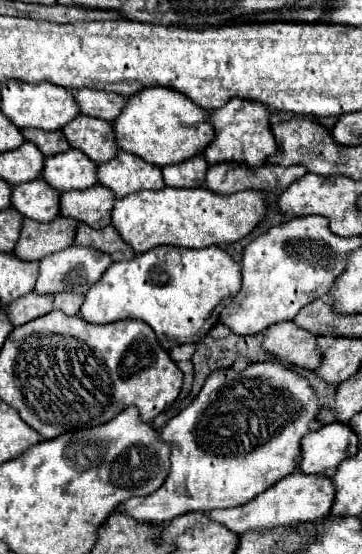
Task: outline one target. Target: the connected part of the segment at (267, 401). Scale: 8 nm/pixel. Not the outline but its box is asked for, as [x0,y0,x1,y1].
[119,360,321,524]

